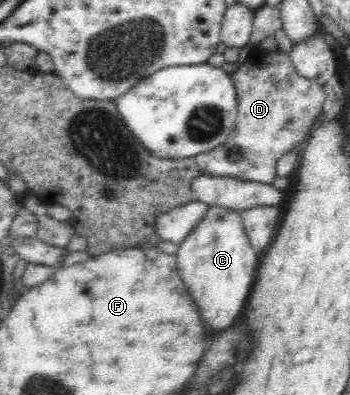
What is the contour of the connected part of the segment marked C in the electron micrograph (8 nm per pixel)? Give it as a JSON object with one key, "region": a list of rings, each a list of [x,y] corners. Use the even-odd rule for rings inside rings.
{"region":[[[208,205],[202,220],[177,244],[174,255],[178,273],[202,309],[206,326],[210,324],[212,334],[228,328],[244,311],[260,262],[246,233],[242,211]]]}

